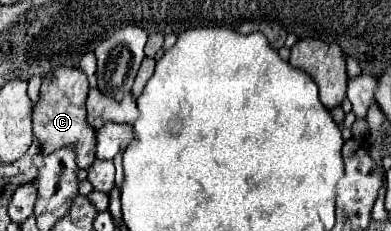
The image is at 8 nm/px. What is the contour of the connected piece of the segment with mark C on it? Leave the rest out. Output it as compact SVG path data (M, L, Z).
M57 68L51 76L43 78L39 100L33 104L33 136L41 144L43 154L51 154L57 146L71 146L75 150L75 162L87 170L95 160L95 130L87 122L87 100L89 84L87 76L79 68Z

